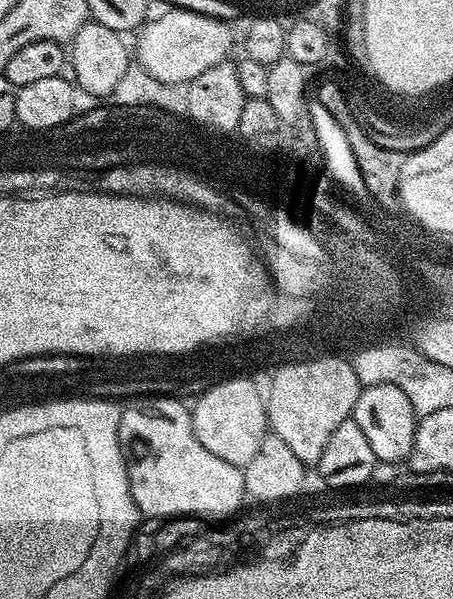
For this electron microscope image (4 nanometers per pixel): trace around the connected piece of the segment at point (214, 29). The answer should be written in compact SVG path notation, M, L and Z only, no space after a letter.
M169 7L169 12L161 14L157 20L149 19L139 29L140 37L134 44L138 64L158 82L175 86L187 85L198 74L205 72L210 66L225 63L228 47L234 41L229 25L223 19L194 12L184 7Z

